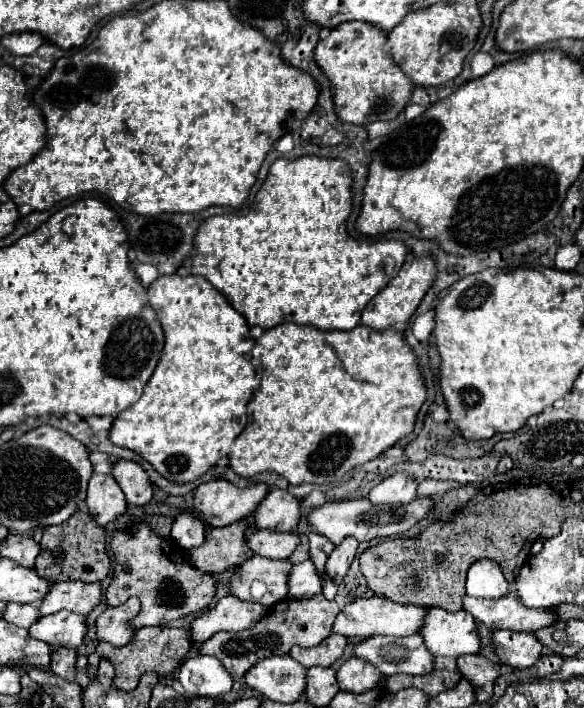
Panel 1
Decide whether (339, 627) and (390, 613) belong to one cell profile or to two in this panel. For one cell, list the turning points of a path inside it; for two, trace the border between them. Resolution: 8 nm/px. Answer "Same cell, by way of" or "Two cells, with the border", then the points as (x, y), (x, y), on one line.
Same cell, by way of (390, 615)

